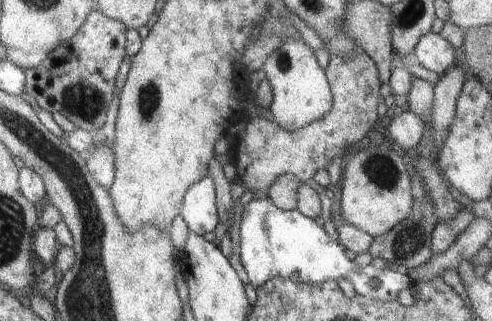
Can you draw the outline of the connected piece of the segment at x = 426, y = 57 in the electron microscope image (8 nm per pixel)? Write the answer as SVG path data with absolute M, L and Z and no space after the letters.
M434 31L423 35L414 48L419 64L438 75L443 75L454 65L455 48Z

